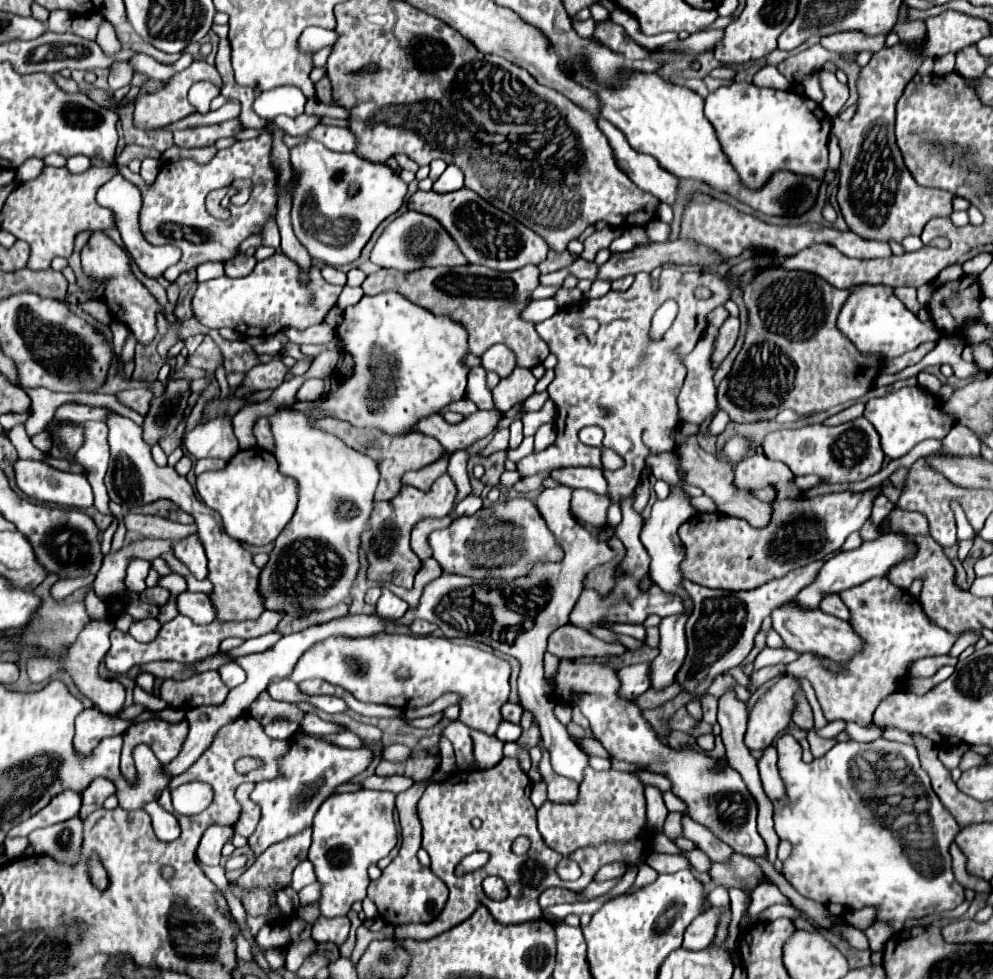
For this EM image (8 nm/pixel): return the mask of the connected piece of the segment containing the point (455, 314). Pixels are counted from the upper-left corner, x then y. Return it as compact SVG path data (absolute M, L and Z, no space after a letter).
M462 265L462 267L422 267L410 273L394 271L394 269L380 269L372 273L362 283L366 295L376 295L380 291L392 289L398 291L402 297L420 305L434 315L446 315L466 325L468 331L468 345L470 351L482 353L496 343L504 343L516 353L518 367L532 369L540 365L548 357L548 345L536 335L534 323L526 323L520 319L520 311L536 299L548 299L556 293L558 287L538 287L538 267L522 267L510 273L502 273L496 269L480 267L480 265Z

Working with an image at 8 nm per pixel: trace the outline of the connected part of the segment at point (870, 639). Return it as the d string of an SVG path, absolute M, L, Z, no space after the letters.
M876 577L866 583L860 583L856 587L850 587L848 591L840 593L844 605L850 609L848 623L852 625L854 633L864 639L864 647L842 663L844 671L834 673L822 665L822 657L816 653L800 653L800 657L788 665L772 665L754 671L748 675L750 685L748 691L754 695L766 681L772 677L788 671L796 677L804 677L812 683L816 697L820 701L820 707L824 711L824 717L828 721L852 721L858 725L868 725L872 721L872 715L880 701L884 701L894 691L902 691L906 685L906 677L910 671L910 665L922 657L936 657L936 655L948 655L952 645L956 643L956 635L950 631L938 627L920 607L920 601L916 601L908 591L900 591L900 587L892 585L886 577Z

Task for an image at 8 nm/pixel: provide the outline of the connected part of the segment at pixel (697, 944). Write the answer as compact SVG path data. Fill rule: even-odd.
M728 905L724 907L710 907L706 913L698 915L686 929L684 933L684 947L688 947L690 951L702 951L704 947L708 947L716 935L716 929L720 923L722 913L728 911Z

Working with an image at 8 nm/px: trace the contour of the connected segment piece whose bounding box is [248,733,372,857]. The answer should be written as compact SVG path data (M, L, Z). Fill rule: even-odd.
M294 733L288 743L288 753L278 759L280 775L272 781L256 783L252 791L252 801L256 801L262 809L260 823L256 831L248 837L248 845L256 857L264 853L270 845L308 829L320 803L324 803L324 799L328 799L328 795L332 795L338 785L348 783L352 777L360 775L372 759L370 749L346 749L322 737L306 733Z

